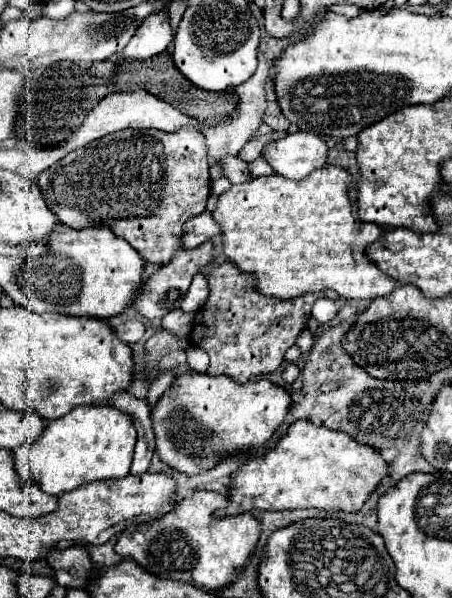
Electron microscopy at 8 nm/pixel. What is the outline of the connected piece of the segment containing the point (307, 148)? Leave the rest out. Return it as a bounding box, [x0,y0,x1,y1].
[261,131,327,179]

